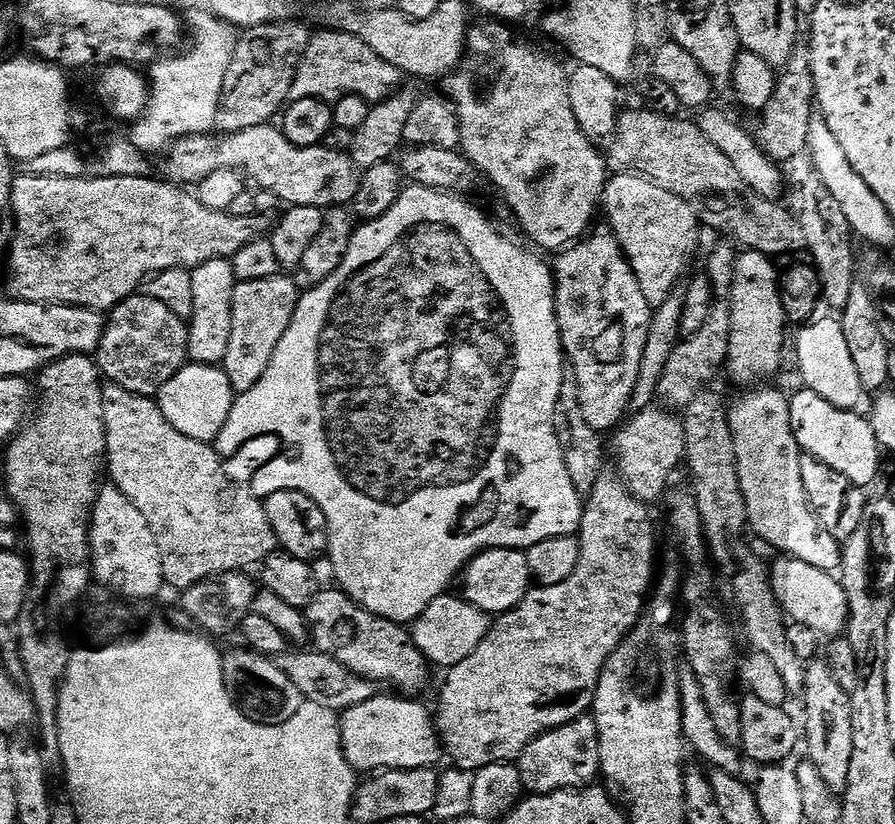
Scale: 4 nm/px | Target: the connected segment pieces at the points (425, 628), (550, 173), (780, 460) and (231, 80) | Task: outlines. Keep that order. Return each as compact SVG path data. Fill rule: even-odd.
M445 594L434 598L434 602L430 602L430 606L426 606L426 610L422 610L420 617L410 625L410 639L416 649L424 655L429 665L436 667L437 664L441 670L458 666L458 662L470 658L470 654L478 650L482 638L486 638L490 627L487 612L478 610L459 595L452 595Z
M484 22L488 24L473 23L468 29L468 39L466 41L466 51L455 69L443 77L443 95L449 104L456 111L456 117L460 120L460 148L463 155L467 156L469 164L477 173L481 172L498 191L504 195L504 200L508 203L510 211L516 215L516 220L520 223L520 228L537 244L540 248L545 248L551 254L559 254L566 248L571 248L573 244L584 239L586 233L593 227L592 215L598 212L602 204L604 186L610 179L610 169L605 157L596 153L597 145L587 138L582 129L579 128L575 120L573 107L570 104L570 94L568 93L568 76L566 72L559 68L548 56L539 56L532 48L527 48L524 44L519 44L512 37L511 27L500 22Z
M752 386L737 398L733 404L727 405L728 410L728 425L730 426L730 434L732 435L732 441L734 442L734 454L736 455L736 461L738 462L738 482L742 486L742 494L744 495L744 501L746 502L746 510L748 511L748 523L749 529L753 528L766 543L772 548L777 548L777 553L783 554L785 557L797 560L798 562L806 562L809 566L814 566L817 570L826 570L830 573L835 573L840 567L840 558L842 555L841 541L830 538L830 534L826 534L826 530L822 530L822 526L818 522L818 518L812 512L812 508L808 505L808 499L806 498L806 490L802 487L802 462L800 447L798 442L794 438L794 430L792 429L792 423L790 422L790 406L788 405L789 397L783 396L776 388L768 388L772 386Z
M300 22L263 24L247 29L237 39L232 61L226 70L226 82L222 82L220 91L215 126L217 133L250 130L250 126L262 126L277 119L278 113L289 101L288 94L295 80L301 52L310 39L310 32L296 23Z

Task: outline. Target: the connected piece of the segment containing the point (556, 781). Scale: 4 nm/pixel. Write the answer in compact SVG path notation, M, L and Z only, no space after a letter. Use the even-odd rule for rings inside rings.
M591 715L579 716L574 722L566 722L566 726L558 726L522 750L518 761L520 777L524 783L524 792L545 796L551 792L566 792L589 787L595 776L601 775L600 743L598 742L598 726Z

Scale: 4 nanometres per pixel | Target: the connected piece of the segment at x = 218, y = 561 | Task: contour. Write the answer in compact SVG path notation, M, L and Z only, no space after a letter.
M105 383L101 387L102 406L104 407L104 421L106 422L106 472L112 475L111 483L119 492L126 494L126 498L130 498L130 502L134 502L134 506L138 506L138 510L142 510L142 518L146 518L146 522L150 526L150 530L154 534L154 542L158 542L158 550L160 551L160 561L162 562L162 574L164 575L165 585L170 589L177 588L183 590L194 586L198 582L202 582L211 576L217 576L223 572L242 572L251 569L253 566L259 565L265 556L271 556L277 551L278 545L276 535L270 526L270 520L266 518L266 510L264 509L264 501L261 497L255 496L251 487L235 484L230 477L224 473L222 465L222 457L216 453L212 444L203 444L194 438L186 438L186 434L178 434L178 430L174 430L174 426L170 426L170 422L166 422L166 418L162 414L159 403L151 396L139 396L124 390L121 386L112 383Z

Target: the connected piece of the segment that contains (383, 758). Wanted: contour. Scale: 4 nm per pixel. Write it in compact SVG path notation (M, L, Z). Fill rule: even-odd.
M377 694L369 702L348 708L347 711L341 713L340 742L343 745L344 758L353 771L378 772L381 770L428 768L433 767L438 758L441 759L442 745L439 733L436 731L435 719L429 708L427 710L424 705L414 701L417 699L391 695Z

